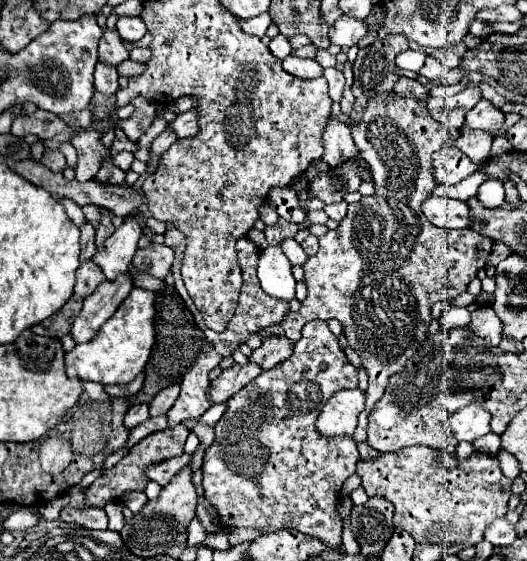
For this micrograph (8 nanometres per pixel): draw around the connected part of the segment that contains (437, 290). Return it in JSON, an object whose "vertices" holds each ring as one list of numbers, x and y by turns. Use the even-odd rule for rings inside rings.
{"vertices":[[346,61,343,73,345,85,343,99,341,99,341,113,347,117,347,125,351,127,353,141,361,153,361,157,367,161,371,169,371,177,375,183,375,193,369,197,363,197,357,203,349,205,347,217,339,223,337,235,331,237,331,231,319,237,319,251,311,257,307,257,303,269,305,269,305,281,307,281,307,297,301,301,301,309,297,313,287,313,287,317,281,321,281,327,285,331,285,337,291,341,299,341,301,329,305,323,315,319,337,319,343,325,343,333,349,341,349,347,355,349,355,353,361,357,361,363,369,375,369,387,367,387,367,401,365,411,359,415,359,425,355,429,353,439,357,443,365,441,367,437,367,417,373,409,373,405,381,399,387,379,393,373,399,373,407,359,415,355,415,351,423,345,427,339,427,329,431,325,431,307,437,301,455,299,463,291,467,291,467,285,471,279,475,279,477,271,485,267,485,261,489,257,489,251,493,249,493,243,489,237,483,237,472,229,441,229,423,217,421,205,425,199,431,197,433,191,433,169,431,169,431,153,441,149,447,143,453,143,455,133,449,131,445,125,435,121,431,113,427,111,427,101,421,99,405,99,397,93,382,93,369,101,367,109,361,113,359,121,351,119,355,97,352,93,354,82,352,63]]}

